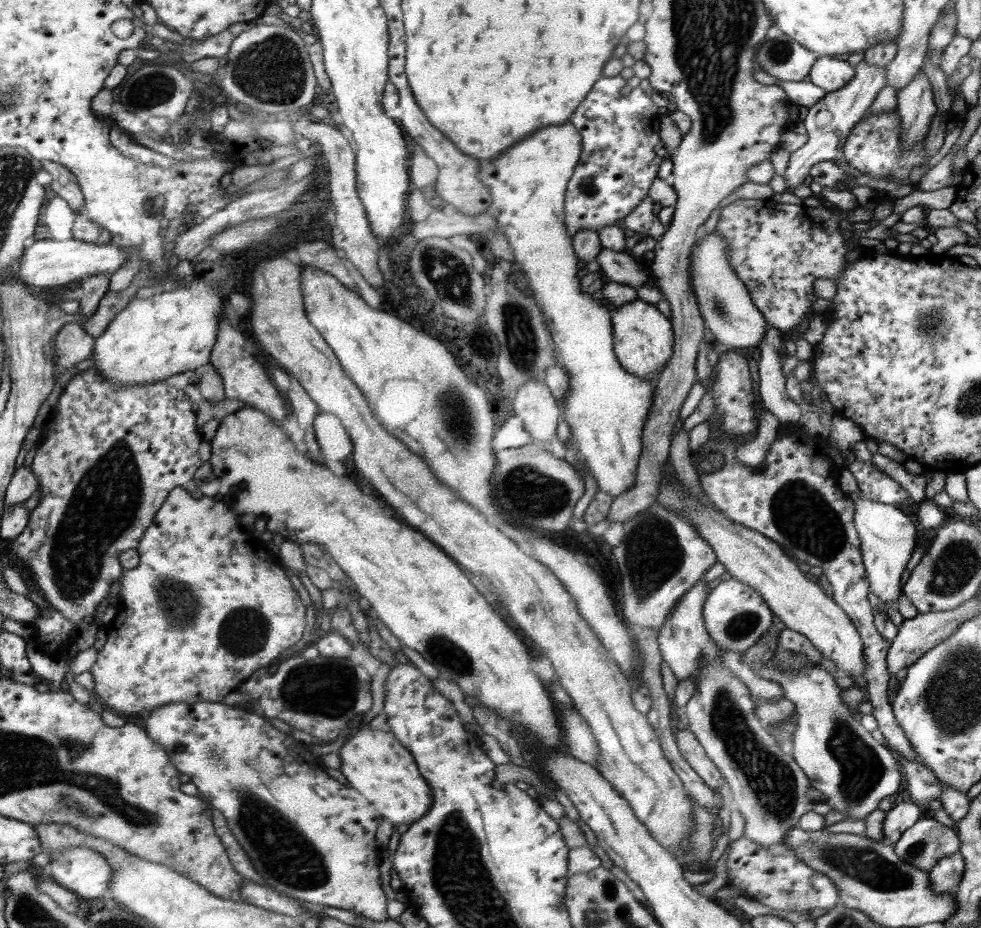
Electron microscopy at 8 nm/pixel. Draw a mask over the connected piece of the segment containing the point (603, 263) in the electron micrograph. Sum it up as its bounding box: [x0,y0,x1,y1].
[596,248,654,289]

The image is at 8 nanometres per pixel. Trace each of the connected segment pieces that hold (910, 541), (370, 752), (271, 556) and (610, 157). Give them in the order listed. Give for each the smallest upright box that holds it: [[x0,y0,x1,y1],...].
[[852,494,918,604],[339,726,432,826],[91,487,306,716],[564,75,672,236]]

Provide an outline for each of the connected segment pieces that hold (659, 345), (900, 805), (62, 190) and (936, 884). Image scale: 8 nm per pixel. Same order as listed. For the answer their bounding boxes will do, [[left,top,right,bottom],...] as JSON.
[[611,298,674,378],[882,795,920,845],[41,160,84,212],[930,852,965,892]]

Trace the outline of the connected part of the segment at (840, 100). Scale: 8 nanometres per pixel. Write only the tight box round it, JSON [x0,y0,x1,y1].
[782,60,887,192]

